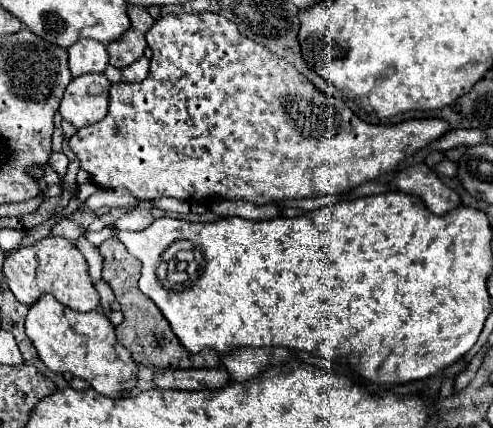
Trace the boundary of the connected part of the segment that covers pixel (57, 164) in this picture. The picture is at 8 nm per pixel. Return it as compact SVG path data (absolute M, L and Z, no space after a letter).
M51 153L49 163L51 163L53 169L59 173L59 177L65 177L65 173L67 173L67 165L69 165L69 159L67 159L63 153Z

